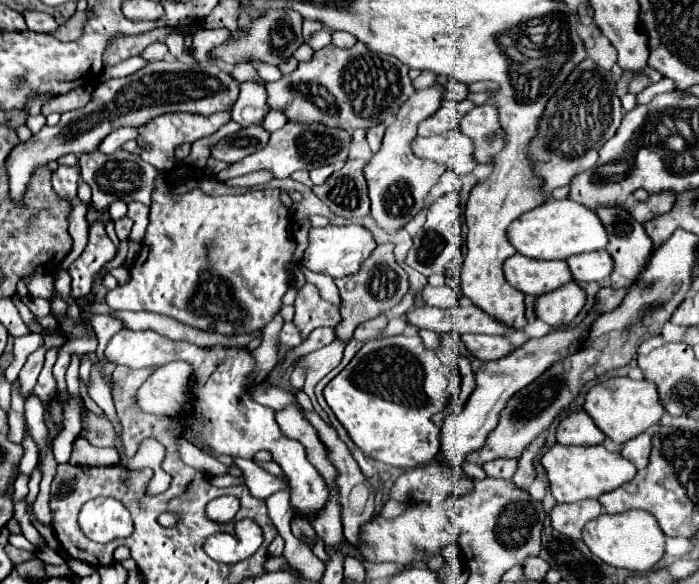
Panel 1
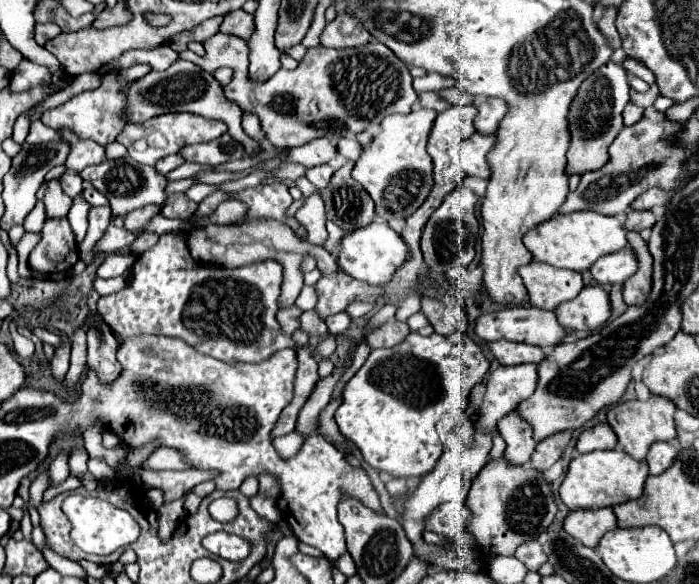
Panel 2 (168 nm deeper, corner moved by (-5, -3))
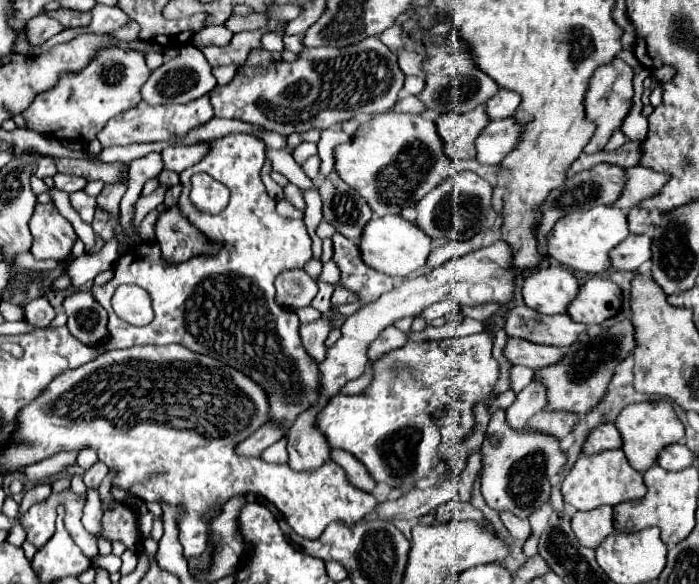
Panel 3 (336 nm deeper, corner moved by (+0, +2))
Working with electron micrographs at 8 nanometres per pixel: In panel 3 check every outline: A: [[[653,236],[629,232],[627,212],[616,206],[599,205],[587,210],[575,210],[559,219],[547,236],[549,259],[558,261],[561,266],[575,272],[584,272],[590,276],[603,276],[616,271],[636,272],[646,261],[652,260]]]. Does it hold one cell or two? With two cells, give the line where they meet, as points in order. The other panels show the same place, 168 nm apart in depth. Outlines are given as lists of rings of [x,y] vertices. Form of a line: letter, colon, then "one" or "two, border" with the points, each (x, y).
A: two, border (629, 232), (609, 252), (613, 269)

